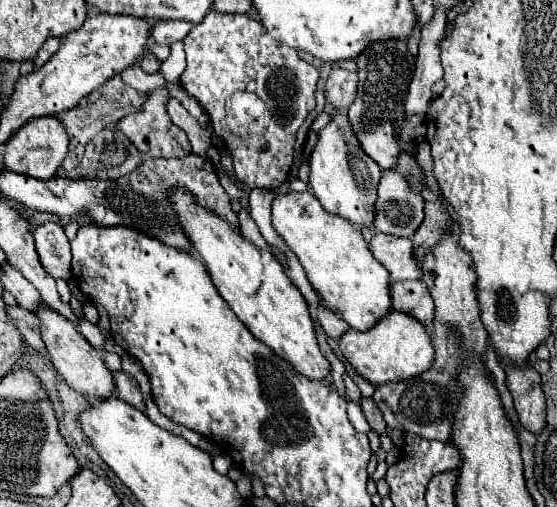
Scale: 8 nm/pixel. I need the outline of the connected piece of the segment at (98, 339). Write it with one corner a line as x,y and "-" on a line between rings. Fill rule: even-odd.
83,317
83,321
79,323
79,331
85,335
85,339
93,345
93,347
97,347
97,349
101,349
103,345
105,345
105,341
107,341
107,335
103,335
103,331
97,327
97,325
93,325
93,323
89,323
85,317

